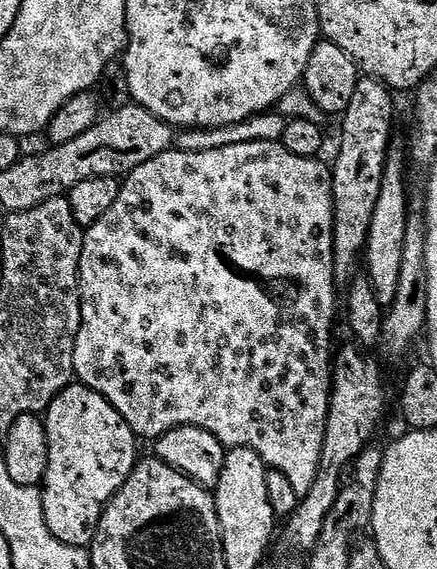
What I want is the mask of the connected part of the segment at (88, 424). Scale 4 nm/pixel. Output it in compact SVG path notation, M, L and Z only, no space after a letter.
M82 383L66 385L54 397L45 424L49 439L49 467L41 486L45 523L61 543L90 546L103 510L135 470L136 435L101 394Z

